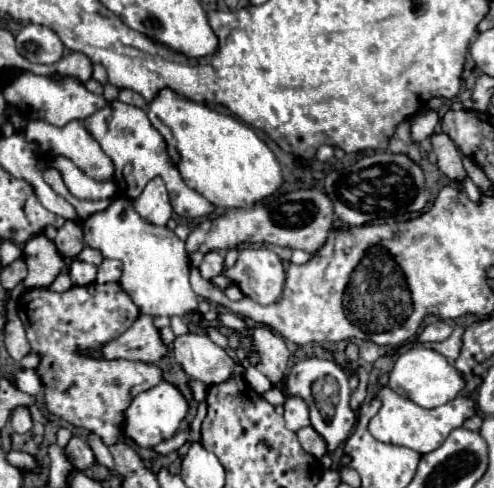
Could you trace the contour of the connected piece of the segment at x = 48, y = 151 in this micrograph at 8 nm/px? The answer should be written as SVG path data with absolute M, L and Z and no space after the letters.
M30 120L24 128L24 134L28 140L36 142L38 148L40 148L40 158L44 160L50 160L54 156L66 156L70 158L86 176L94 178L94 180L112 180L112 174L114 174L114 164L112 160L102 152L100 144L86 132L84 124L74 120L70 124L66 124L64 128L58 128L58 126L52 126L44 120Z

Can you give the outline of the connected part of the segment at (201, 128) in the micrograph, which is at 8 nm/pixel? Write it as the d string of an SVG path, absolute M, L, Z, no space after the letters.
M164 88L150 102L148 118L164 136L168 154L186 184L218 208L250 208L272 196L284 182L274 152L248 124L230 114L220 114Z

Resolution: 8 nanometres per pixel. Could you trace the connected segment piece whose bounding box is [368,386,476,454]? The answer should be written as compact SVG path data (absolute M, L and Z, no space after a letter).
M384 386L378 392L378 398L382 400L382 408L378 410L378 414L368 424L370 434L376 440L380 440L380 442L406 446L406 448L412 448L412 450L416 450L420 454L428 454L428 452L436 450L454 428L460 428L466 418L470 418L470 416L476 414L474 402L468 396L463 395L462 391L454 400L450 400L448 404L438 406L438 408L432 408L432 410L414 404L412 400L396 394L388 386Z

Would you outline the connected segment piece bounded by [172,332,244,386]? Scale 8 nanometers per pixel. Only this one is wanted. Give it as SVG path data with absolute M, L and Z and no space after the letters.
M202 332L178 336L172 348L182 370L206 386L228 380L232 372L244 376L244 368L234 364L232 358Z

